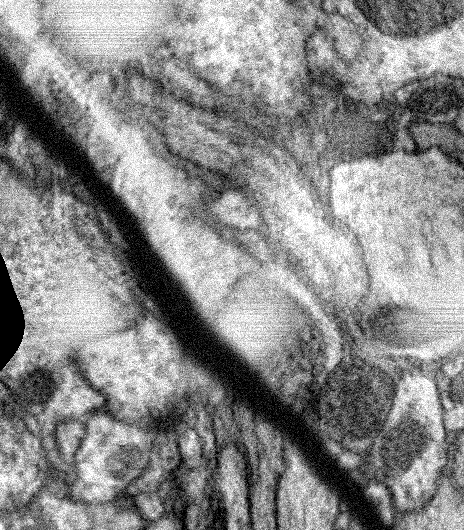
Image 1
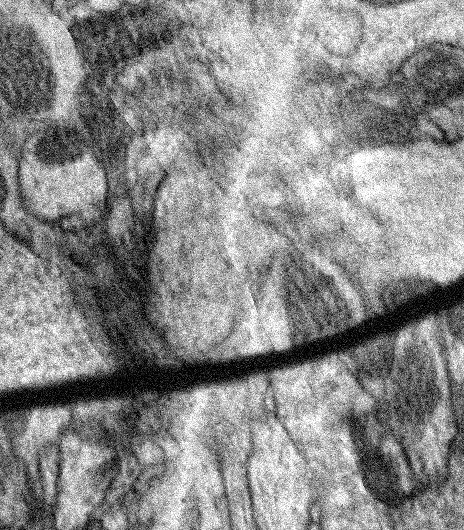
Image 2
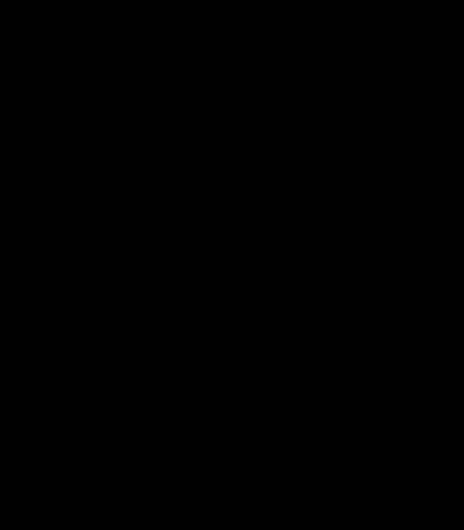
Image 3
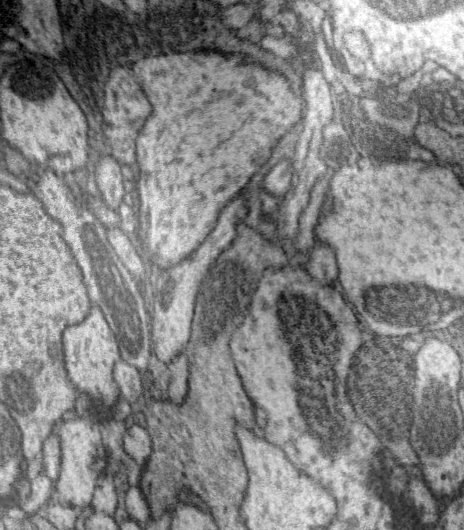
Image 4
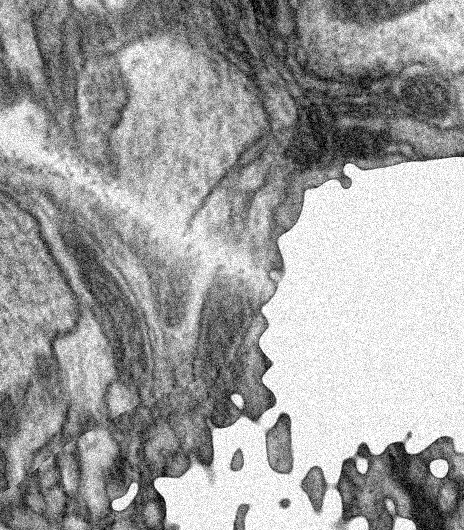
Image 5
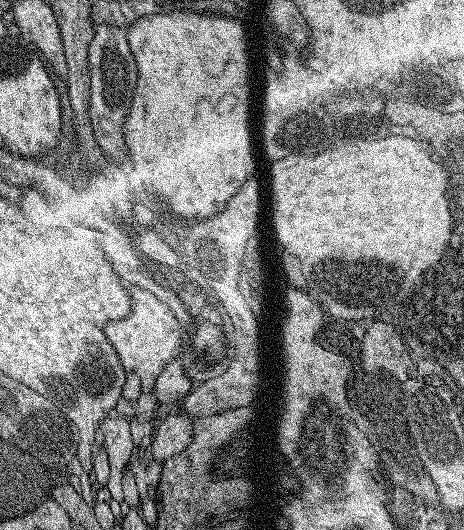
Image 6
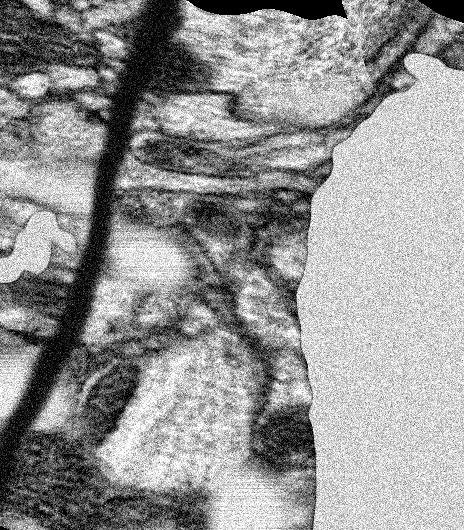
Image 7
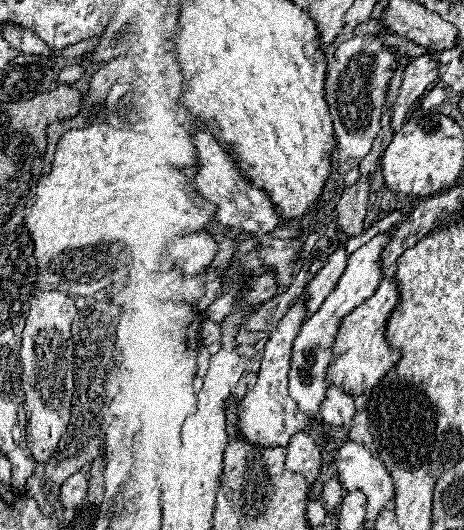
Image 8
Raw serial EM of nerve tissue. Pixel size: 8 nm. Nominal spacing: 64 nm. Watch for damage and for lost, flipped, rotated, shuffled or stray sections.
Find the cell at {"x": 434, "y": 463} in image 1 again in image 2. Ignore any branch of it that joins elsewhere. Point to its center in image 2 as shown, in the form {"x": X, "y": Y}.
{"x": 420, "y": 405}

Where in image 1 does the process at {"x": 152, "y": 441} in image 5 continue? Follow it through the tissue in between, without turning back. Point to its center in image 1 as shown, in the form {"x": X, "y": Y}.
{"x": 190, "y": 441}

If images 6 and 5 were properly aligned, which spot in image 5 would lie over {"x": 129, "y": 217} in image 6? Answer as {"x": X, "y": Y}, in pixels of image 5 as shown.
{"x": 116, "y": 236}

